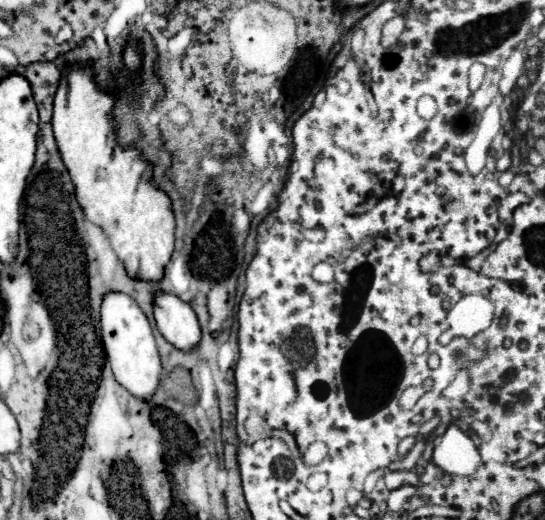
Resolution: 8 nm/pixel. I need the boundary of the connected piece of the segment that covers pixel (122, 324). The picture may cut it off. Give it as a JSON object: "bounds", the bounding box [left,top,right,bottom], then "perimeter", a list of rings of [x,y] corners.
{"bounds":[100,292,162,398],"perimeter":[[[106,292],[100,310],[100,330],[106,356],[110,358],[114,378],[134,396],[150,398],[160,382],[162,366],[148,318],[136,300],[124,292]]]}

